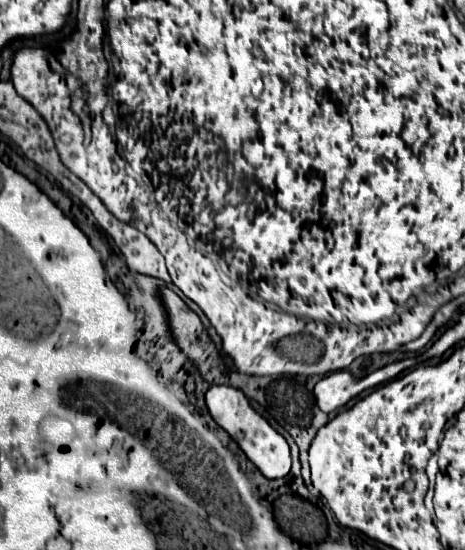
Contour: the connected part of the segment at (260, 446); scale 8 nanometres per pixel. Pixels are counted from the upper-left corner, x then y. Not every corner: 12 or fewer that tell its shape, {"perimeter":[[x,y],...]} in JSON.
{"perimeter":[[211,385],[207,409],[267,477],[291,453],[241,389]]}

